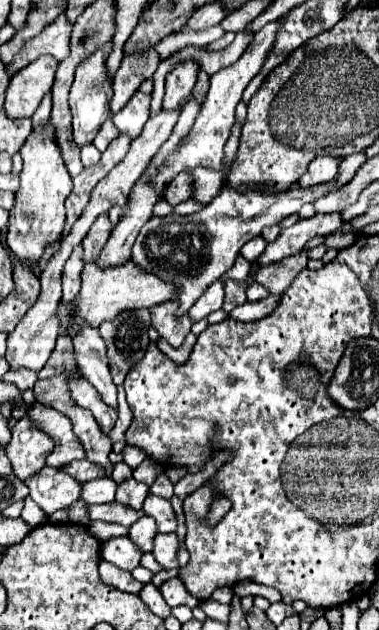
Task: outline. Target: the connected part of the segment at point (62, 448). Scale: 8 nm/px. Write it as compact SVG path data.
M40 403L32 405L28 415L34 419L34 423L46 431L54 439L54 451L48 455L50 467L64 467L74 459L84 459L84 447L78 441L78 437L72 431L72 423L68 417L58 413L56 409L44 407Z

